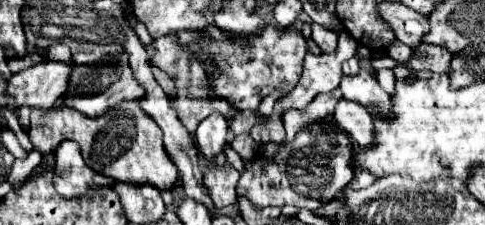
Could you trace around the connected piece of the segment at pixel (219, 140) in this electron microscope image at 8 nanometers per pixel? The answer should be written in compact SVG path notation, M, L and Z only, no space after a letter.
M218 112L210 114L208 118L204 118L198 124L198 130L196 130L198 150L208 160L214 160L214 156L220 154L222 148L224 148L224 144L226 144L226 132L228 132L226 118L222 114L218 114Z

